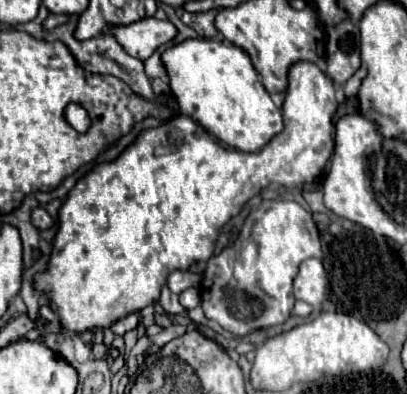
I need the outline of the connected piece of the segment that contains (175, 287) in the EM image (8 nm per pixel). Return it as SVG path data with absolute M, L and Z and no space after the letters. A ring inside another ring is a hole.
M173 271L167 277L167 287L173 293L181 293L189 287L199 287L199 285L201 285L201 275L195 275L195 273L189 273L189 271Z

